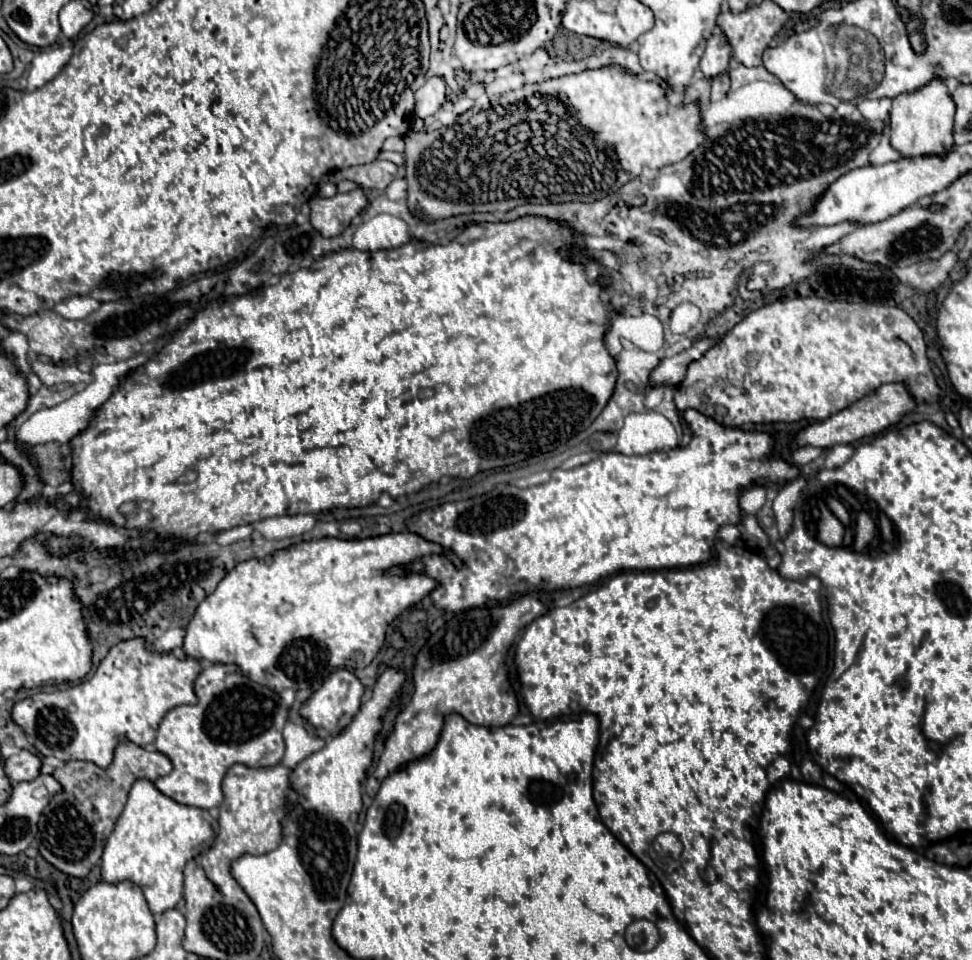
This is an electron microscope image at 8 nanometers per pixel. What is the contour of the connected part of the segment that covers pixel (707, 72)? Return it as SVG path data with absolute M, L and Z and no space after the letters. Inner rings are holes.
M719 33L719 35L713 35L707 41L707 47L705 47L705 53L701 57L699 69L701 69L703 77L713 79L713 77L721 75L723 71L727 71L729 61L731 61L729 43L725 43L725 37Z

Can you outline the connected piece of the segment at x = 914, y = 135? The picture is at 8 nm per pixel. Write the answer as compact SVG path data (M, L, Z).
M933 79L929 85L917 89L915 93L895 97L891 109L891 147L899 151L901 157L945 157L953 147L953 115L955 103L941 79Z

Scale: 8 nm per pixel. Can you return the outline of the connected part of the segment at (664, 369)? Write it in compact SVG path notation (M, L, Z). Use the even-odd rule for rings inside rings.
M699 339L693 341L691 347L687 347L685 351L663 359L649 375L649 385L669 385L669 387L677 387L681 383L681 379L685 377L685 367L693 361L699 359L713 343L717 343L717 339Z

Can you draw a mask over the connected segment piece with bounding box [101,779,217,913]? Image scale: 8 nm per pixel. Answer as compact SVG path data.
M137 779L129 791L127 805L125 805L121 817L117 819L117 825L105 845L101 877L107 883L117 883L117 881L125 881L125 879L137 883L143 889L151 911L163 913L167 909L177 907L177 903L183 897L183 869L185 869L187 861L193 859L195 855L199 855L201 849L205 847L207 839L215 839L215 835L217 835L217 821L209 815L207 809L181 805L181 803L173 801L171 797L163 795L153 785L153 781Z

